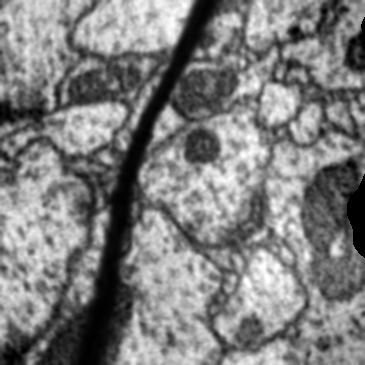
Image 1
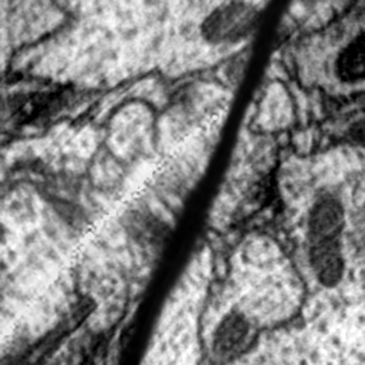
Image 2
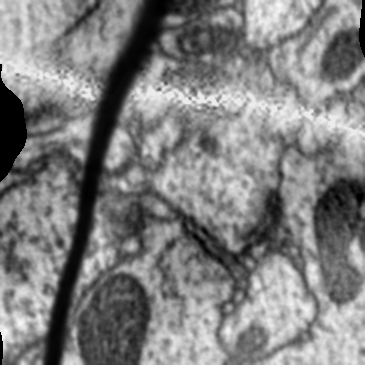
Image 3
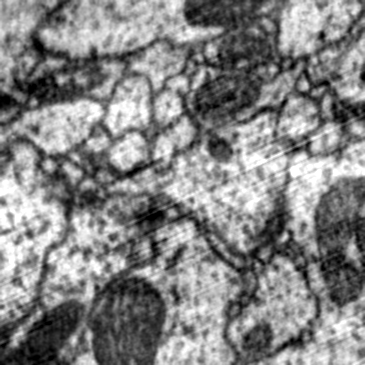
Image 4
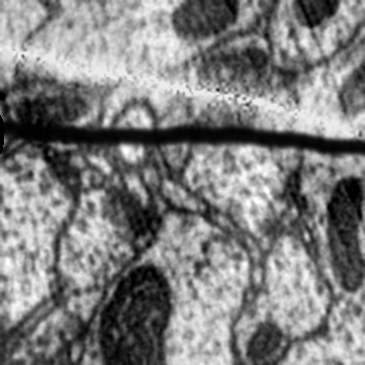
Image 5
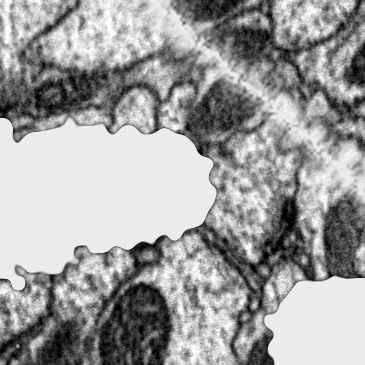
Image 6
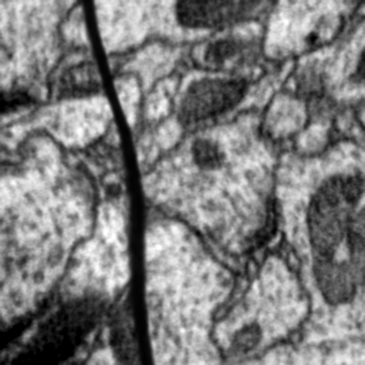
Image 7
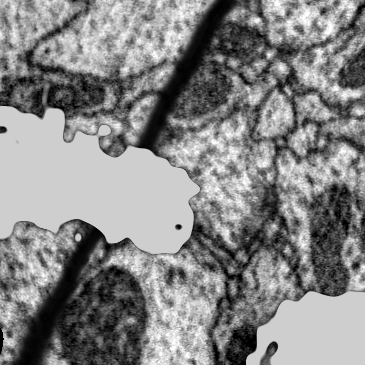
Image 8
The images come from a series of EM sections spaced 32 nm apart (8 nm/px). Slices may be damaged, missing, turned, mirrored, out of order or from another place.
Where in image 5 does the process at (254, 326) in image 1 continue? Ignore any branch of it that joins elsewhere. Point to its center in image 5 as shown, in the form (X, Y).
(295, 301)

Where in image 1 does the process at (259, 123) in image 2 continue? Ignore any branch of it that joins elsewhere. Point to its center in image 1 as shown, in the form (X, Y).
(279, 102)

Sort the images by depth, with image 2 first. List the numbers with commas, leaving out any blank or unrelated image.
2, 5, 8, 6, 3, 4, 7, 1

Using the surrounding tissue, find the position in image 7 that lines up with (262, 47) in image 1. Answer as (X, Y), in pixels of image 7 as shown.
(279, 56)

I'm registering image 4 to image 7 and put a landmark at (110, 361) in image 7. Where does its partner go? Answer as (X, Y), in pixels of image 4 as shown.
(93, 364)

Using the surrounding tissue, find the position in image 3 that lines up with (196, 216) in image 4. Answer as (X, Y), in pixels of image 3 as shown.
(184, 213)

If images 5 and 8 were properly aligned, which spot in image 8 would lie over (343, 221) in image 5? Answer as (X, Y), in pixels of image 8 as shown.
(327, 238)

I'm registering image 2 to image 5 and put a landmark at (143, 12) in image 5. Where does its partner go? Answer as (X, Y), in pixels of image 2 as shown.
(172, 23)

